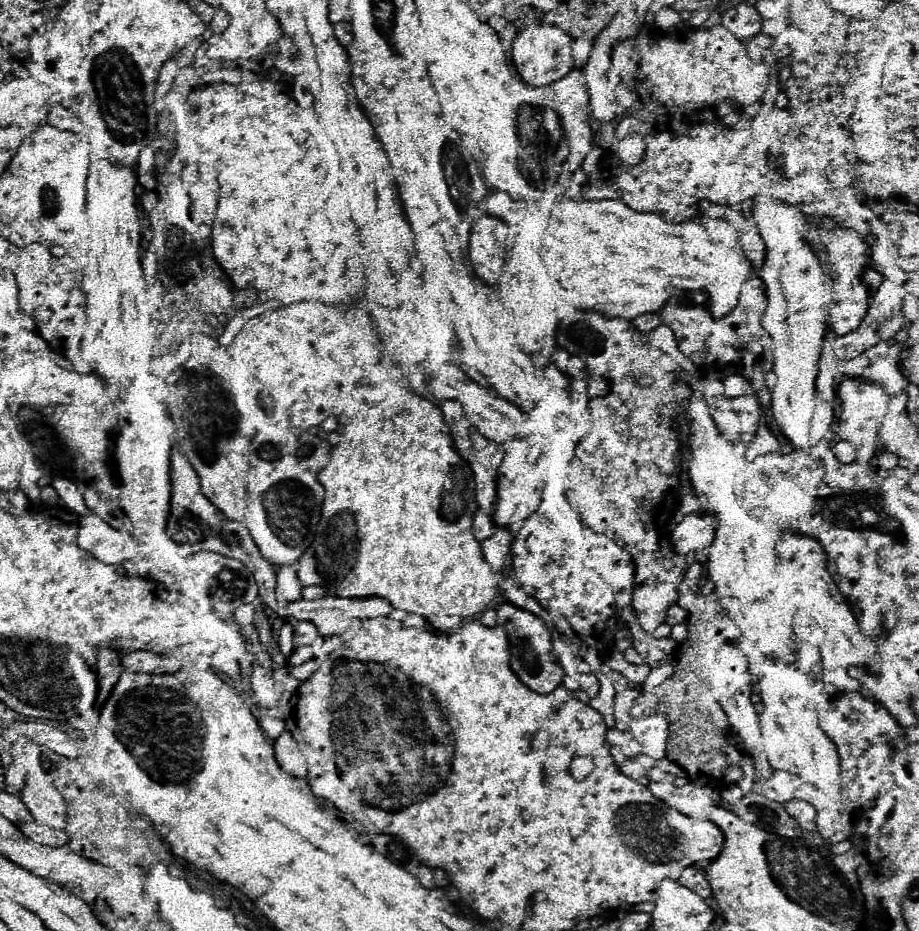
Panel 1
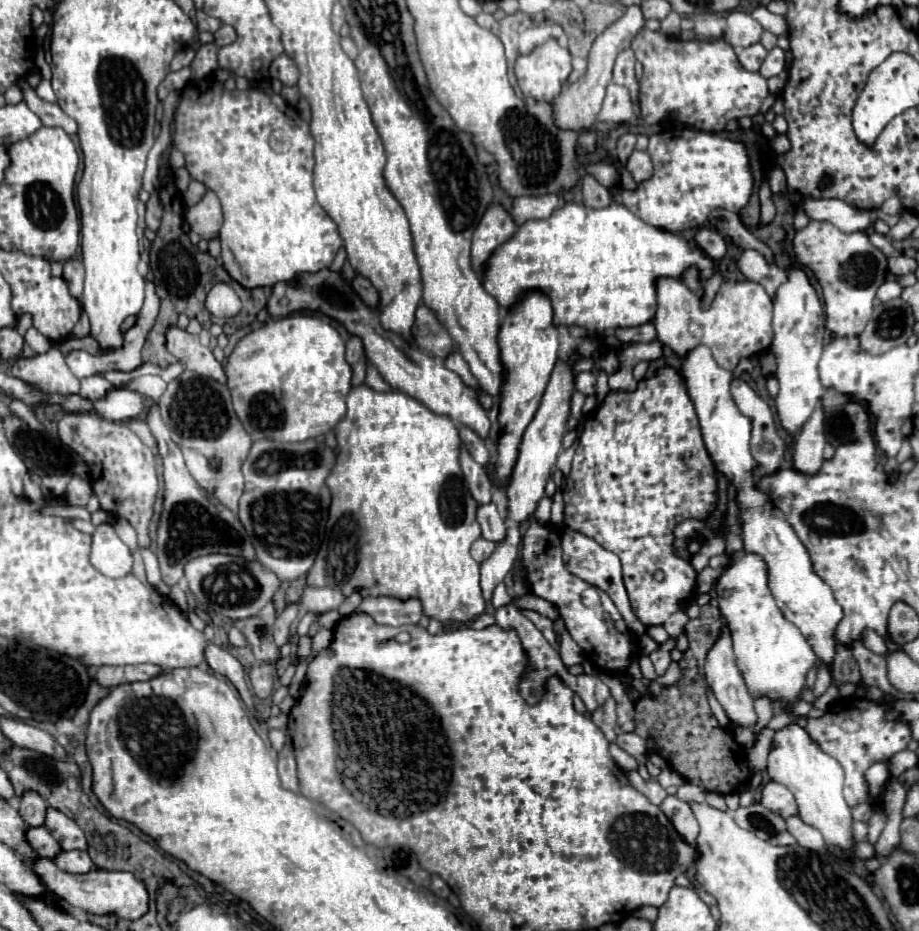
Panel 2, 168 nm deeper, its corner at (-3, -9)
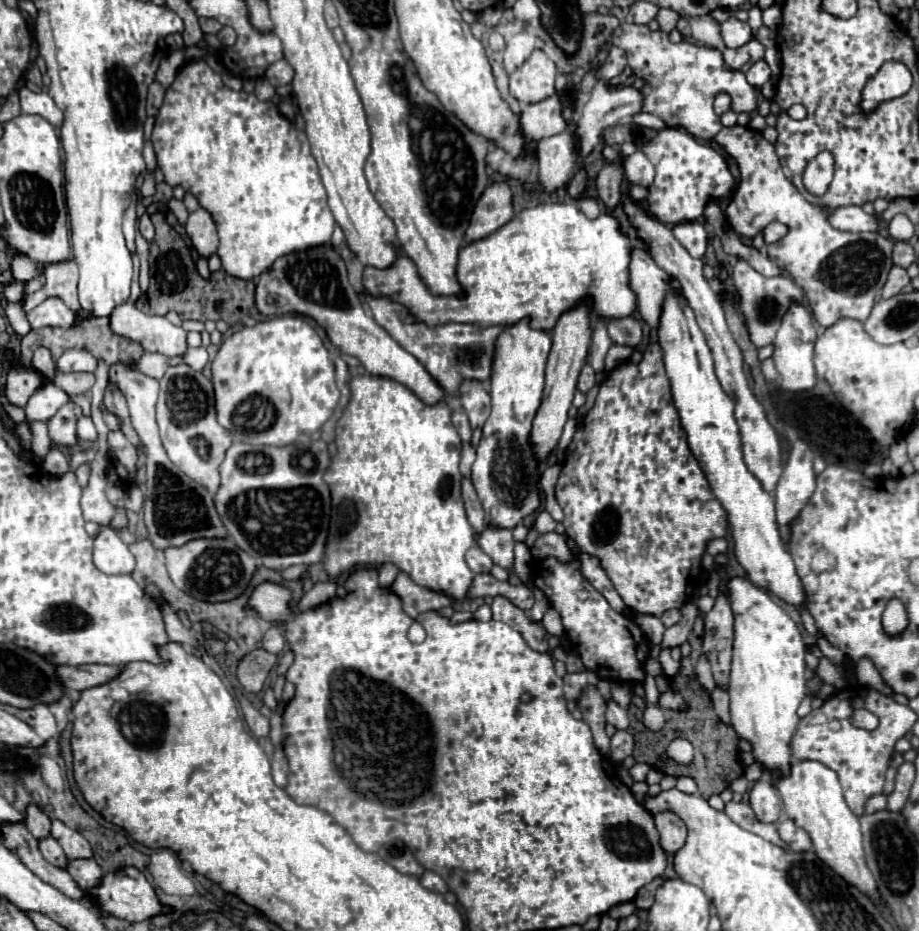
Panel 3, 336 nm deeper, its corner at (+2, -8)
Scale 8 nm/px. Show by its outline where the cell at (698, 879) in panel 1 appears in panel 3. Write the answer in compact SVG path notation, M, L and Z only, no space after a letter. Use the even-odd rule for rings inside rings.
M661 877L655 878L653 882L641 888L636 897L635 905L640 910L648 910L654 903L654 898L658 887L665 881Z

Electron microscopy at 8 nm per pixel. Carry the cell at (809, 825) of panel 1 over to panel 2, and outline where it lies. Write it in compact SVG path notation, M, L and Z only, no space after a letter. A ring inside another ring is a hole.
M789 816L787 818L787 830L789 830L789 834L795 836L797 844L803 846L803 848L811 848L815 852L825 848L825 840L823 840L821 832L817 828L805 824L799 816Z

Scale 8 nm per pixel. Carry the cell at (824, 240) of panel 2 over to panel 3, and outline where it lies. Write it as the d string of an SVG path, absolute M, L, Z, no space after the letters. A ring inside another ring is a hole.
M732 125L724 127L714 141L738 163L740 181L734 197L726 207L726 217L732 229L744 237L744 227L754 227L748 237L754 237L766 223L780 221L788 227L788 233L768 245L768 257L778 261L790 277L804 289L814 319L822 327L834 325L842 317L866 321L880 289L892 267L892 239L880 233L850 233L840 231L826 219L826 207L808 203L800 191L786 179L774 145L762 137L762 133L750 127Z

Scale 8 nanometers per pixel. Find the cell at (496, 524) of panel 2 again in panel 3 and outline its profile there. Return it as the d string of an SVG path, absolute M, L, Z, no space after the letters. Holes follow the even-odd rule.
M486 525L484 531L478 535L478 545L486 555L490 555L490 559L496 565L500 565L504 569L512 569L512 565L514 565L514 539L512 539L510 529L498 529L498 527Z

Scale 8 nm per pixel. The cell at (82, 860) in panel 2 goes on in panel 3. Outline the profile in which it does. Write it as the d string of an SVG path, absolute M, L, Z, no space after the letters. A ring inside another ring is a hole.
M74 859L68 863L68 873L82 889L96 889L102 881L102 869L94 859Z

